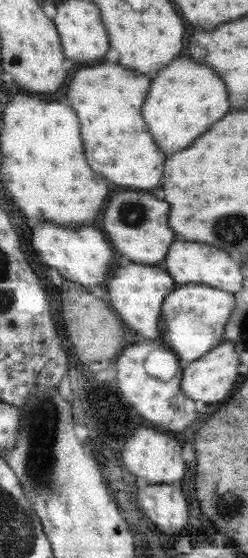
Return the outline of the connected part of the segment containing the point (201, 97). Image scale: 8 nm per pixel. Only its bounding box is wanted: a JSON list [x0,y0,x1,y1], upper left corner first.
[146,57,228,157]

